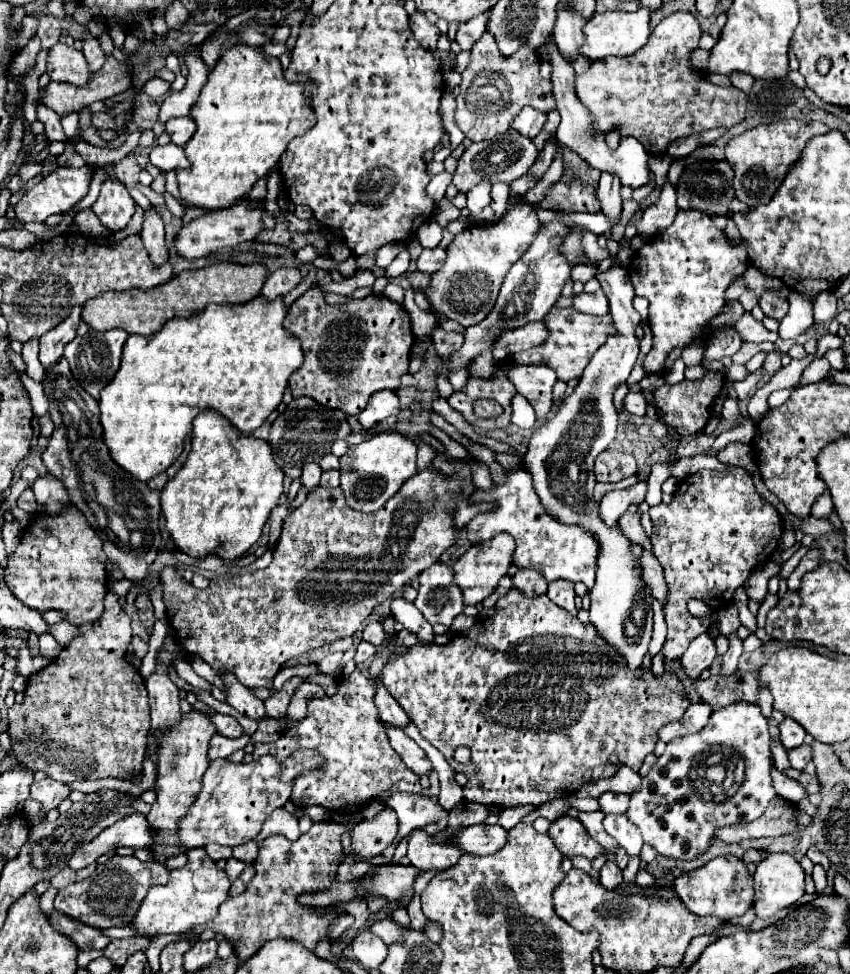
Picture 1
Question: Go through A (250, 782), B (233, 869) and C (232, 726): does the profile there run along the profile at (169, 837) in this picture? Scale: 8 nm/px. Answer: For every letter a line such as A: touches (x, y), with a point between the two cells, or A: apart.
A: touches (189, 808)
B: apart
C: touches (214, 724)

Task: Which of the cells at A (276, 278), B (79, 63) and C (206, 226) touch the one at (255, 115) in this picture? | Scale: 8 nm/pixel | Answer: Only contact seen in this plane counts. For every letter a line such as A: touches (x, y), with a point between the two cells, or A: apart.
A: apart
B: apart
C: touches (226, 207)

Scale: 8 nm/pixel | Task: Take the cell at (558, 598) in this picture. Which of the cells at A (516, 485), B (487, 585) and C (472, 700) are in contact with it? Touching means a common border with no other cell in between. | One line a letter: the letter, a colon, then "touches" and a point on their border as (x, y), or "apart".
A: touches (562, 578)
B: apart
C: touches (559, 605)

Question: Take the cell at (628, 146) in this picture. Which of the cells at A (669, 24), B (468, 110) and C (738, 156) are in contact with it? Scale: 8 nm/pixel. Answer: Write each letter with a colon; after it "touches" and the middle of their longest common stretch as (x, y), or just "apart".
A: touches (586, 106)
B: touches (553, 94)
C: apart

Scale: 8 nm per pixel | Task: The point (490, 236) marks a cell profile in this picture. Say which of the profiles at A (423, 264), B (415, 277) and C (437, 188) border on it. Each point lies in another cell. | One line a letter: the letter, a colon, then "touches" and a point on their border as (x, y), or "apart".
A: touches (442, 263)
B: touches (428, 283)
C: apart

